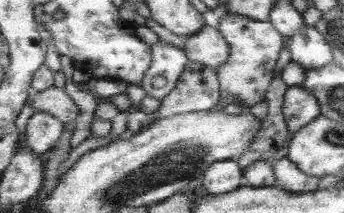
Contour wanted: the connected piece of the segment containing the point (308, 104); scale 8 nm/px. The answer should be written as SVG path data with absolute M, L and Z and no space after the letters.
M299 85L287 90L283 111L288 131L293 135L316 120L322 112L316 96Z

